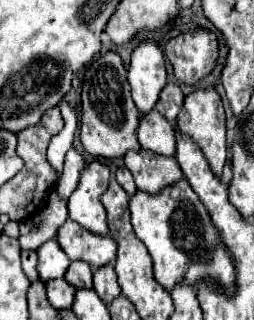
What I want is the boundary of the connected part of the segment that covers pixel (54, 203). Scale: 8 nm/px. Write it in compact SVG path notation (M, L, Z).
M58 181L52 185L42 211L38 215L34 215L34 229L28 235L20 235L18 241L20 241L22 249L38 249L48 239L54 239L60 225L68 219L66 199L58 195L56 185L58 185Z

